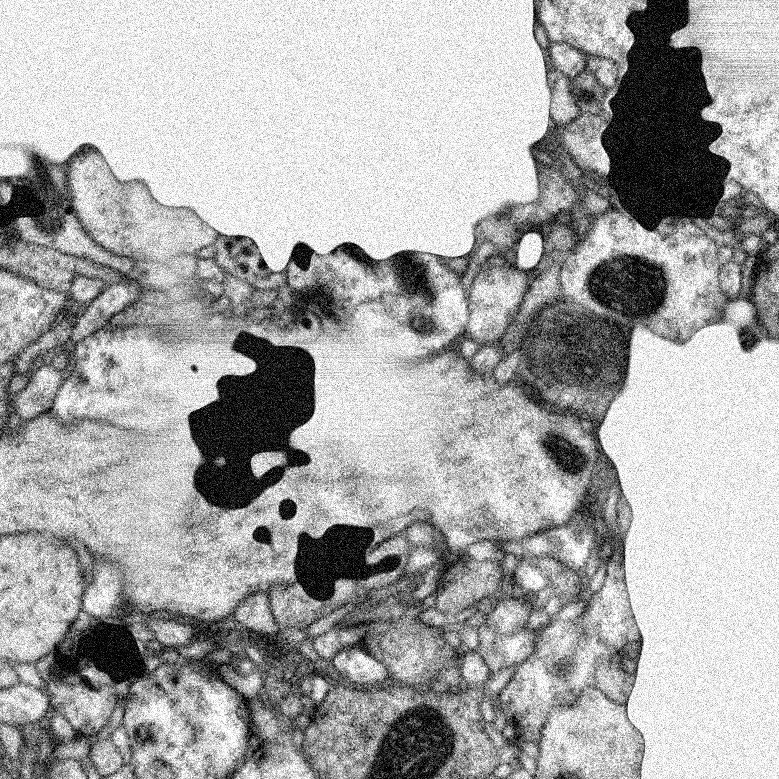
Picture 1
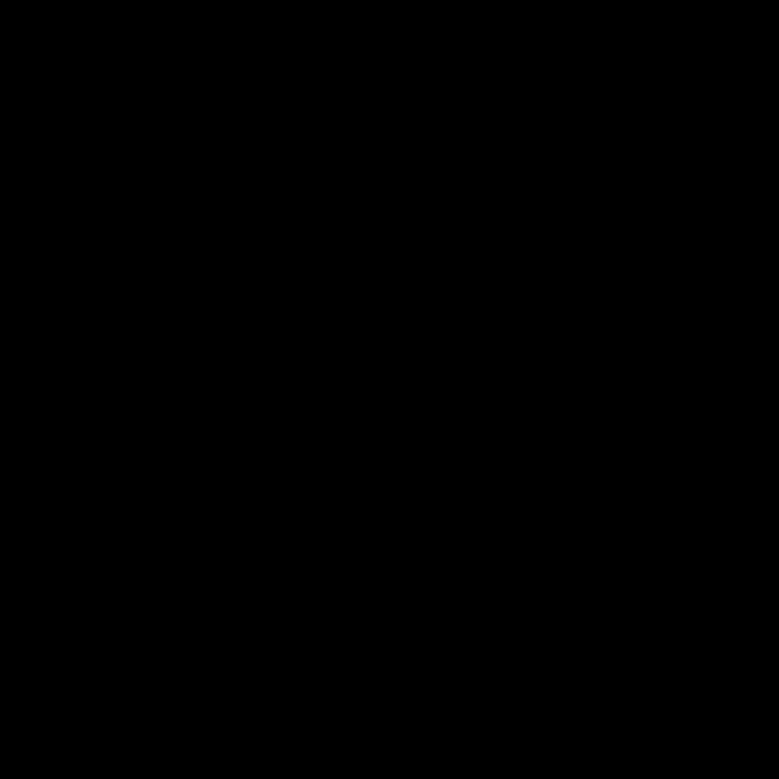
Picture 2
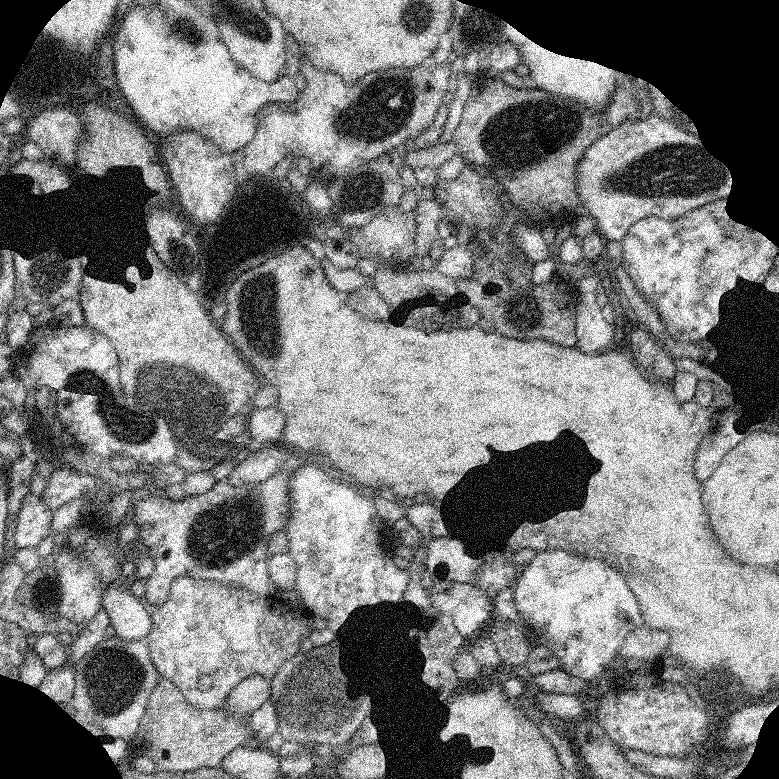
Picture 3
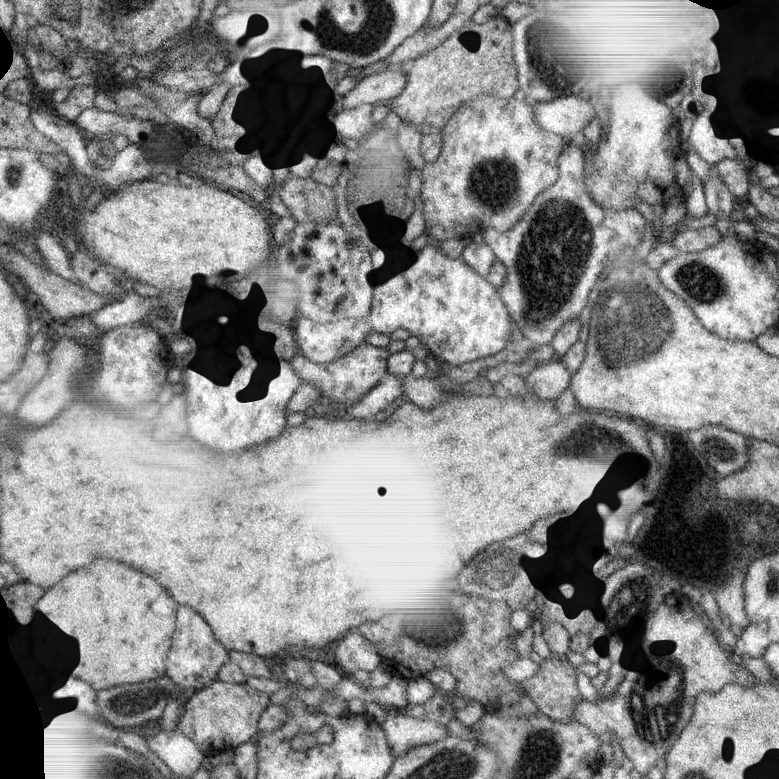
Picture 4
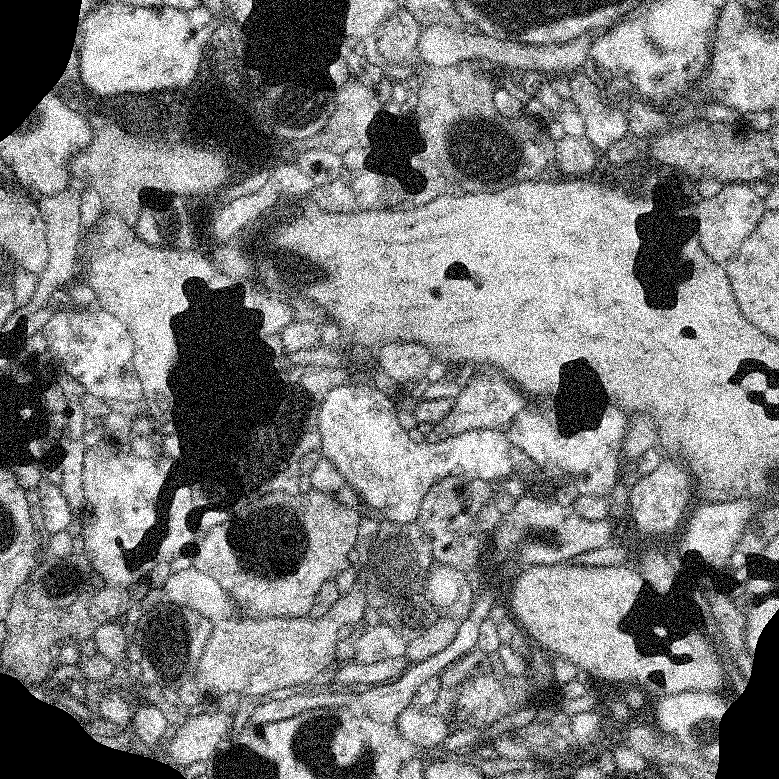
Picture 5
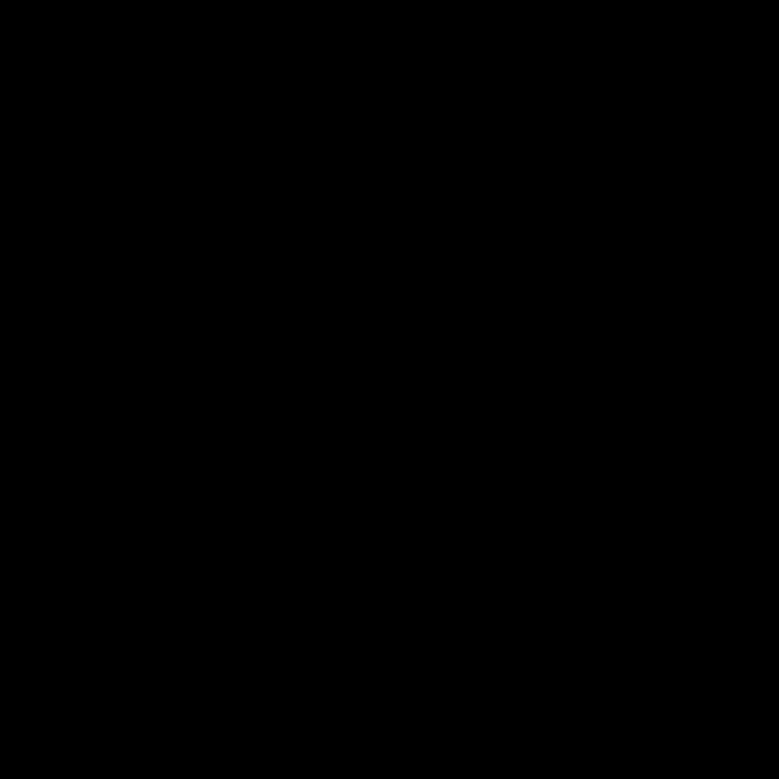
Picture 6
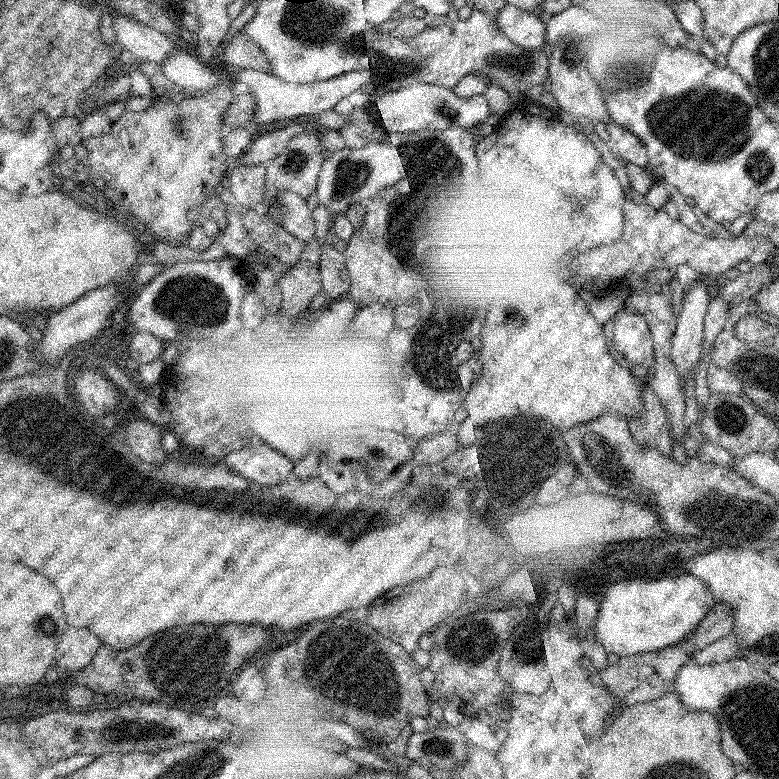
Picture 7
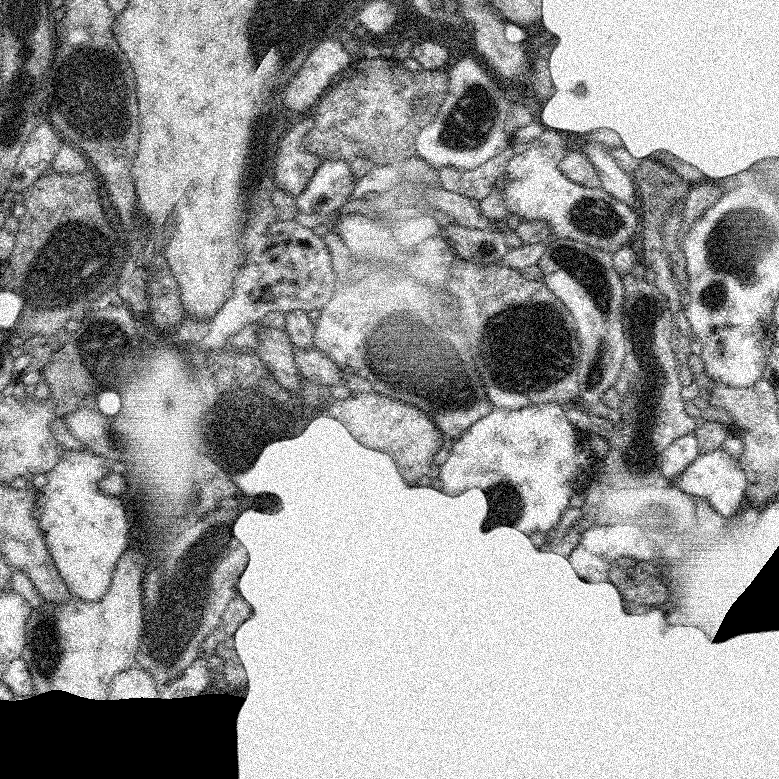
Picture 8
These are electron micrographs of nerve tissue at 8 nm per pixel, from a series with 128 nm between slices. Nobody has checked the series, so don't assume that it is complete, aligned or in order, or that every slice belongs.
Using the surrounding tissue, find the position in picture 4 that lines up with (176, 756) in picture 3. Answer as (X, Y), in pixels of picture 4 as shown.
(452, 41)

